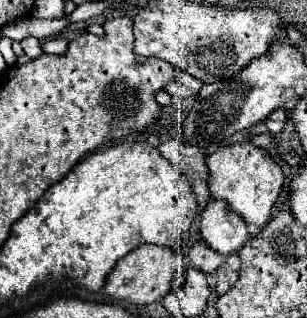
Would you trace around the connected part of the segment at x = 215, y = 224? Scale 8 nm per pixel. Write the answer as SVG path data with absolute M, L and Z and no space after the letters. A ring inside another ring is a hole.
M210 201L200 217L202 241L220 255L230 255L248 241L248 227L242 217L224 201Z

